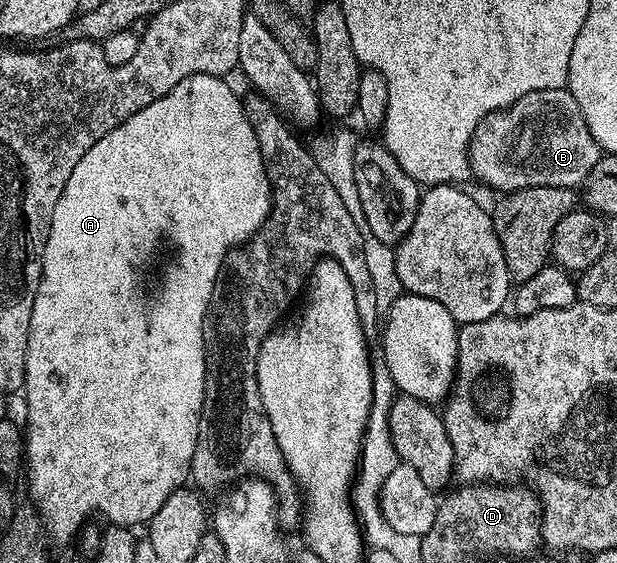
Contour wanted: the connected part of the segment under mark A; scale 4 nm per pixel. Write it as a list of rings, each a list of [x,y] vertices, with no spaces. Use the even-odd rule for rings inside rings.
[[[195,73],[189,75],[184,81],[177,83],[175,87],[164,97],[160,97],[152,106],[140,109],[132,117],[128,117],[116,129],[104,133],[80,161],[76,161],[76,169],[72,169],[72,177],[64,185],[64,193],[60,193],[60,201],[56,201],[56,209],[52,213],[50,222],[50,232],[44,245],[42,254],[42,280],[38,282],[38,292],[34,298],[34,308],[30,318],[30,328],[28,329],[28,353],[26,354],[26,382],[24,392],[26,391],[26,423],[24,422],[24,483],[30,486],[29,502],[33,503],[34,508],[38,510],[38,516],[42,519],[44,530],[51,540],[58,543],[66,543],[78,531],[78,526],[93,513],[94,507],[102,507],[104,514],[110,518],[110,521],[117,521],[121,526],[130,529],[135,525],[133,523],[145,524],[164,505],[167,497],[173,491],[179,490],[183,486],[185,479],[191,478],[190,456],[196,449],[198,440],[198,426],[202,416],[202,402],[206,396],[206,342],[204,341],[204,325],[206,324],[206,313],[210,309],[210,296],[214,294],[214,283],[218,275],[222,272],[222,264],[226,261],[226,256],[236,247],[248,243],[250,239],[264,225],[264,221],[270,215],[270,205],[272,196],[270,193],[270,182],[268,173],[264,169],[264,161],[260,153],[260,145],[256,141],[256,133],[246,116],[246,109],[241,98],[234,96],[232,88],[226,84],[225,78],[209,73]],[[86,391],[86,403],[78,399]]]

